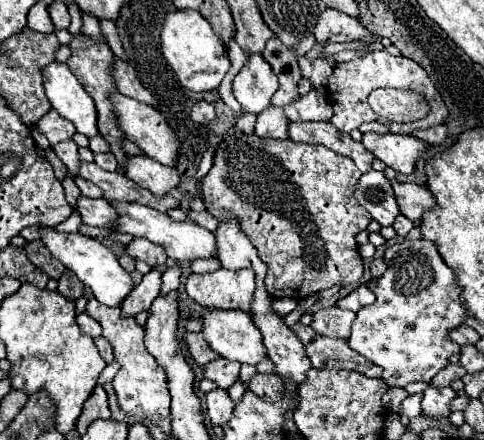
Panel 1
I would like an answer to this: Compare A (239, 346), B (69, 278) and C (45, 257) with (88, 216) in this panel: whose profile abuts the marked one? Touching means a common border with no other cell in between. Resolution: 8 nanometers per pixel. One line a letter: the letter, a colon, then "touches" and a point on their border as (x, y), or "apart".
A: apart
B: apart
C: apart

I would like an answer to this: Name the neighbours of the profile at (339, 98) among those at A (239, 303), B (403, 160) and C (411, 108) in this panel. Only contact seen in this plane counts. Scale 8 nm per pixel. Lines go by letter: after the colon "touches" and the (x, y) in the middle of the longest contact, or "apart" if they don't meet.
A: apart
B: touches (399, 133)
C: touches (399, 88)

